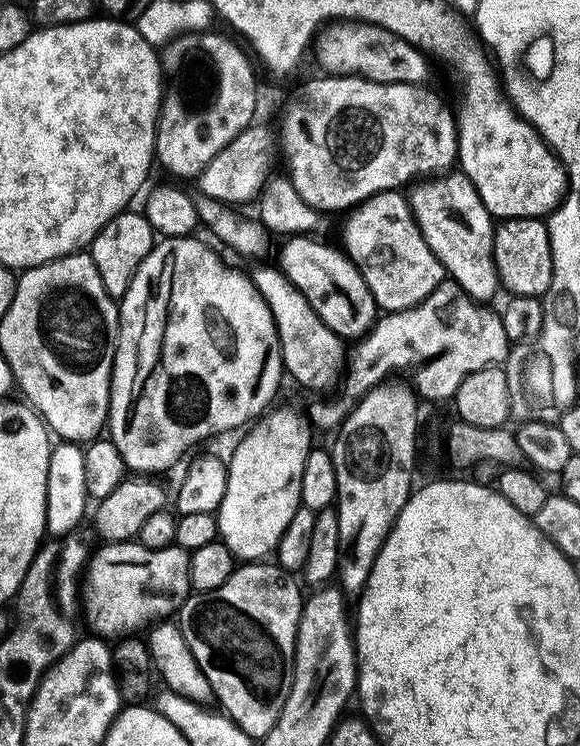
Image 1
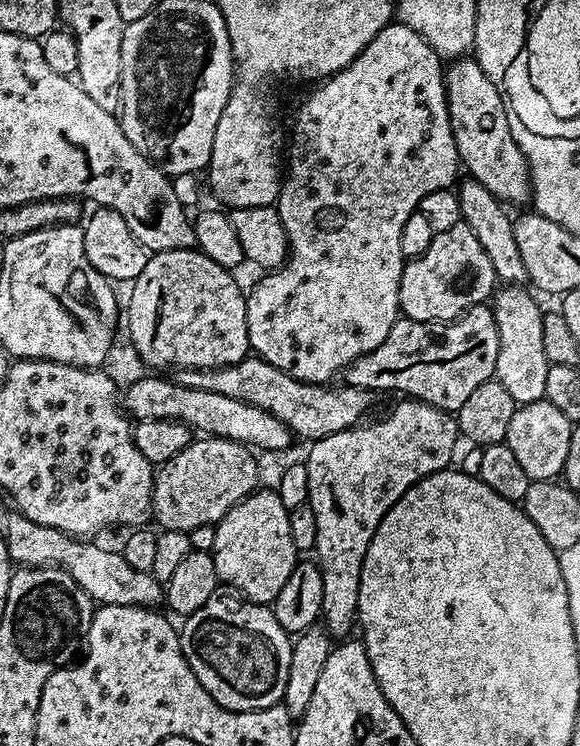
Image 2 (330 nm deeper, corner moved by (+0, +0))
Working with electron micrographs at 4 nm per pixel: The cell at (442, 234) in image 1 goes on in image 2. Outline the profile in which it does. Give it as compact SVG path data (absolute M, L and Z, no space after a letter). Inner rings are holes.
M500 286L490 300L492 320L496 323L500 339L495 379L506 386L506 394L510 394L517 405L533 404L535 400L545 399L546 374L550 365L542 346L544 312L536 305L535 298L527 287Z

